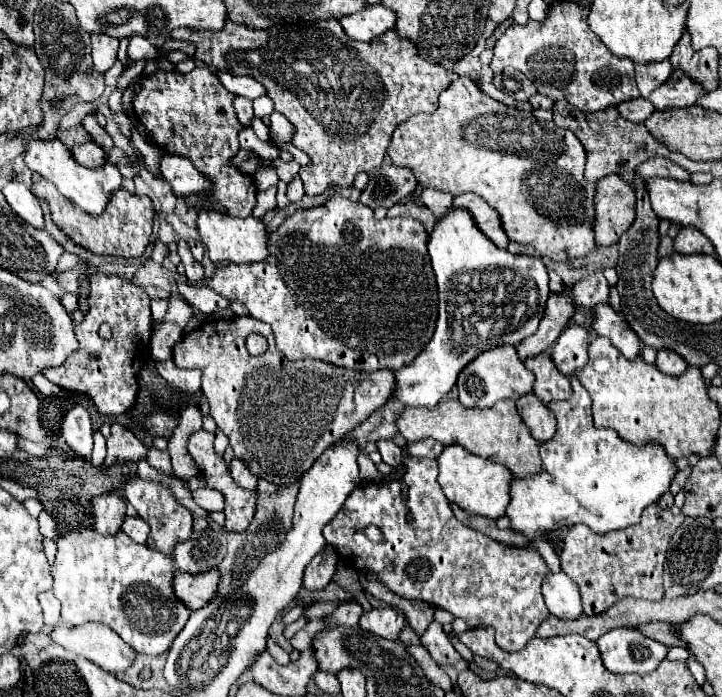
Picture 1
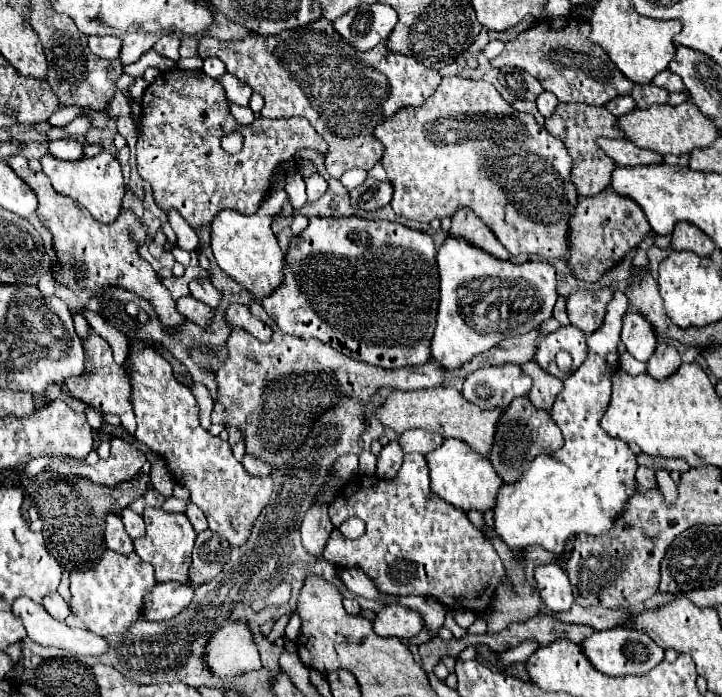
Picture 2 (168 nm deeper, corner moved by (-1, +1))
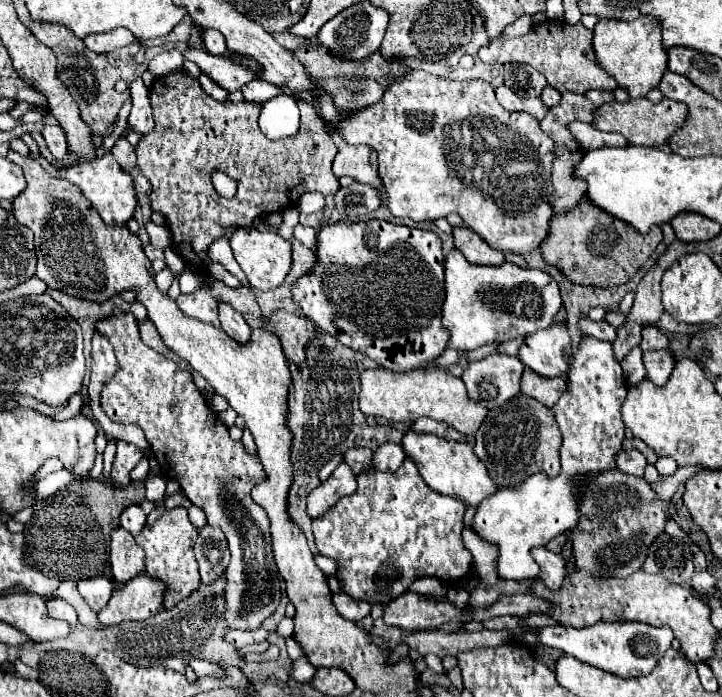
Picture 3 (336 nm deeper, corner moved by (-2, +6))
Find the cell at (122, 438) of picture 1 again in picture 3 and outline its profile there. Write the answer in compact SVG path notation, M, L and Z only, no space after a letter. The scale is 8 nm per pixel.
M117 441L117 455L113 459L113 469L111 475L117 485L129 485L129 473L131 469L141 461L141 451L125 441Z

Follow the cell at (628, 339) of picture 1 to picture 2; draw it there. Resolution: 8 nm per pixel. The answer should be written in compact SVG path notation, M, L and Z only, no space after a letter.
M630 310L622 318L622 342L632 358L640 362L648 362L658 340L650 322L646 322L636 310Z

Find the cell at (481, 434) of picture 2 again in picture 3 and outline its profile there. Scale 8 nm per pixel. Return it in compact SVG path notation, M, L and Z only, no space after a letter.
M423 367L409 373L395 373L391 369L365 369L361 373L359 407L365 415L383 417L387 421L415 421L419 417L431 417L449 423L459 433L473 439L475 431L483 423L487 409L481 403L473 403L467 397L465 385L459 377L437 367Z

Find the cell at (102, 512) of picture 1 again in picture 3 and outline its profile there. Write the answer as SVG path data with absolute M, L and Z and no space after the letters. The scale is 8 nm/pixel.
M117 527L111 533L111 571L117 583L129 581L141 573L145 573L145 553L135 543L131 533L123 527Z

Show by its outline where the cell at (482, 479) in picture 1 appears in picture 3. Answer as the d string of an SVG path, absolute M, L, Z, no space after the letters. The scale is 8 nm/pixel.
M409 431L403 435L403 451L409 459L415 461L421 479L437 493L449 495L455 499L461 499L465 505L477 507L485 497L493 495L497 491L495 483L491 483L491 477L487 475L487 469L483 467L483 461L473 453L473 447L469 441L447 441L439 439L431 433L415 433Z

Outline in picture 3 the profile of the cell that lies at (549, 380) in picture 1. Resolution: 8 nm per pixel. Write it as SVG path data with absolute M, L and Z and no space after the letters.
M529 369L523 371L523 379L521 379L521 391L533 399L537 399L539 403L543 403L545 407L553 407L559 399L559 395L565 391L567 387L567 379L565 375L559 377L539 377L537 373L531 373Z

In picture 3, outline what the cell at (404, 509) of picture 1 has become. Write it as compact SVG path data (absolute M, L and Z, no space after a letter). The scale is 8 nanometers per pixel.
M407 457L405 463L401 465L399 471L395 473L381 473L381 471L375 471L375 469L369 469L369 471L361 471L357 475L357 491L351 495L351 497L343 497L339 499L339 503L335 503L335 507L331 507L331 511L327 511L327 515L319 517L313 521L313 535L315 535L315 543L317 543L317 549L321 555L325 557L331 557L337 561L337 579L341 583L341 589L343 593L349 593L353 599L359 599L359 601L367 601L367 603L383 603L383 595L395 599L399 597L401 593L405 593L409 589L409 585L419 579L419 577L437 577L439 581L443 583L461 583L465 577L473 575L473 567L471 567L471 553L463 547L463 541L461 541L461 531L463 531L463 513L465 513L465 505L459 501L459 499L453 499L453 497L445 497L445 495L439 495L437 491L429 489L423 479L419 477L417 473L417 467L415 463Z

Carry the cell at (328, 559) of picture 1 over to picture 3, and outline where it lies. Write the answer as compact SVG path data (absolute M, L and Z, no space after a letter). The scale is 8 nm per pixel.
M341 461L339 467L329 475L329 479L321 483L315 491L311 491L307 499L307 511L311 519L325 515L341 497L351 495L355 489L357 489L357 481L353 471L345 461Z

